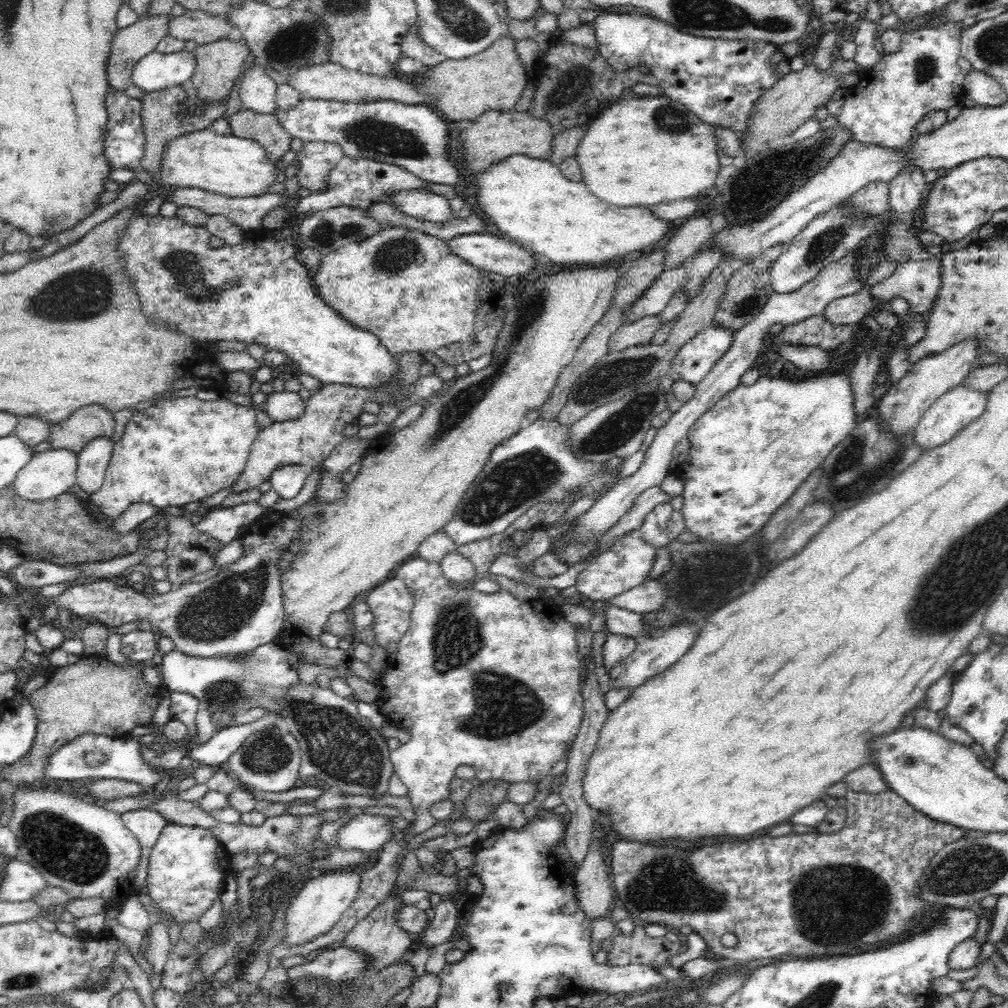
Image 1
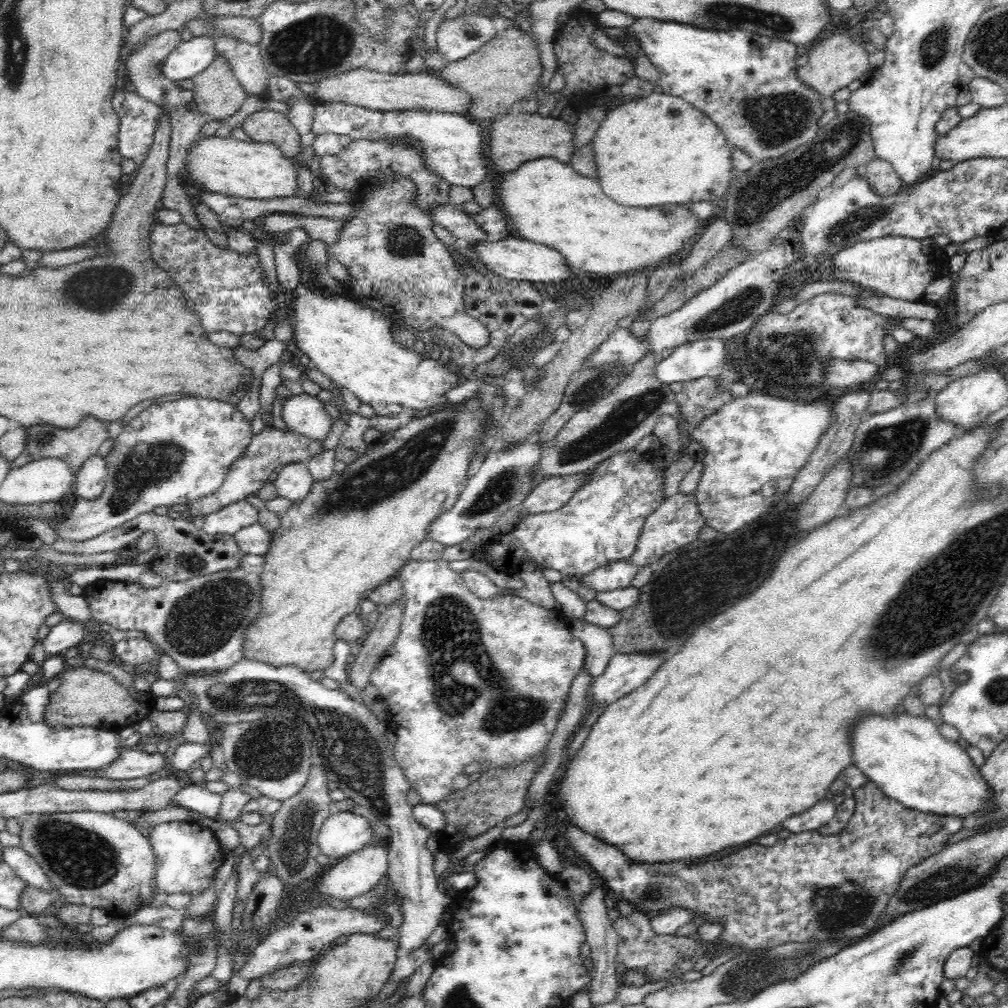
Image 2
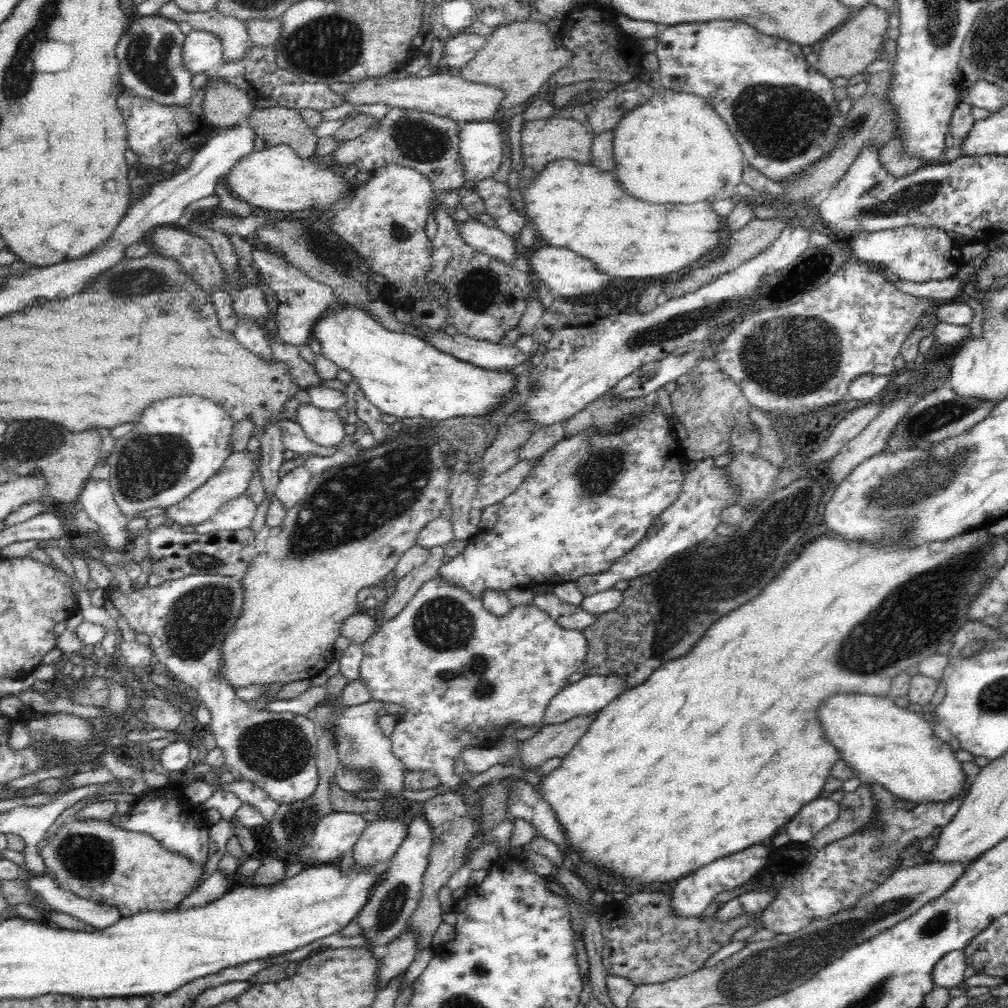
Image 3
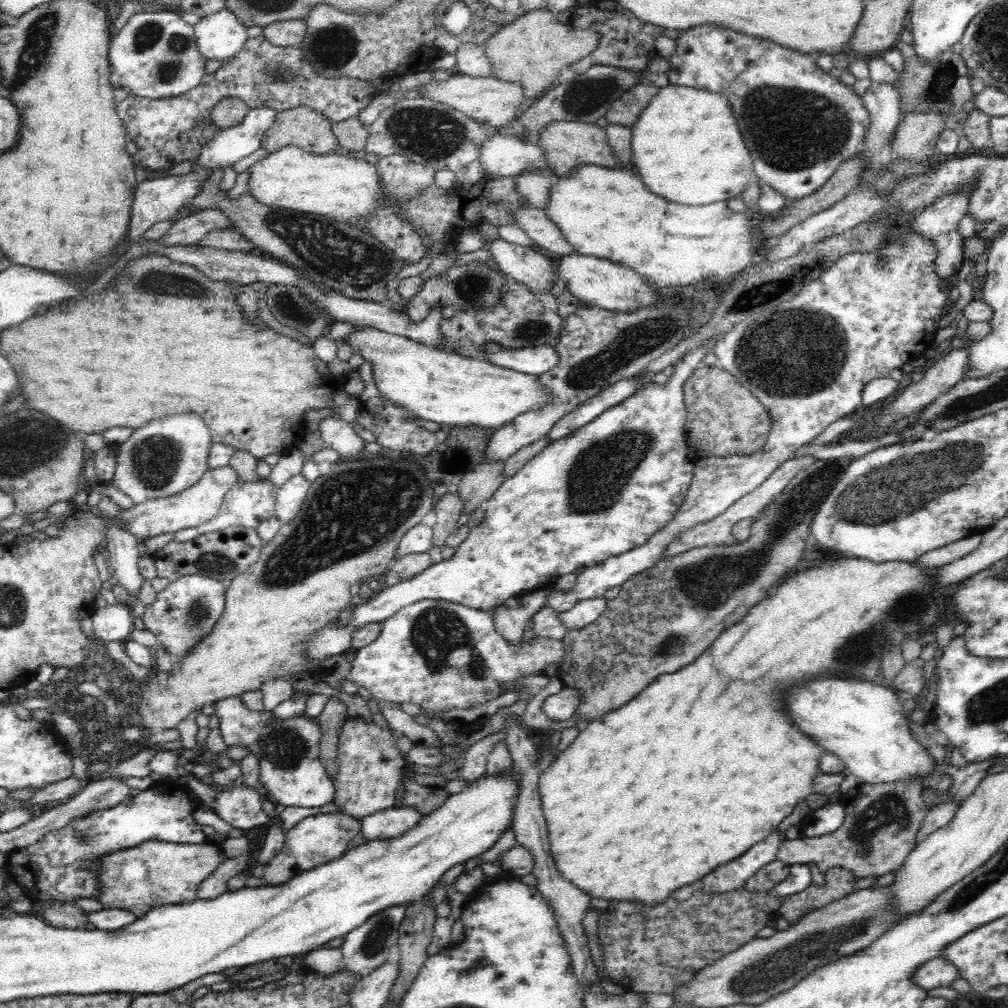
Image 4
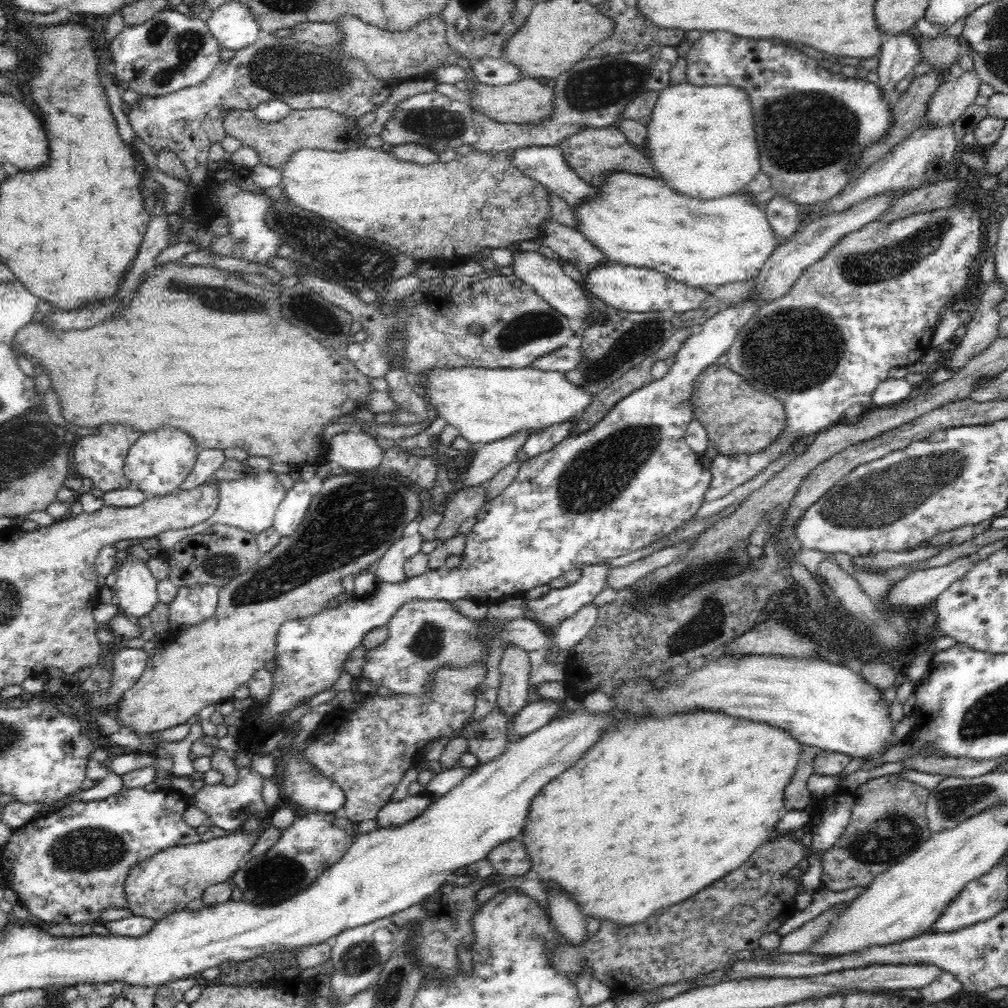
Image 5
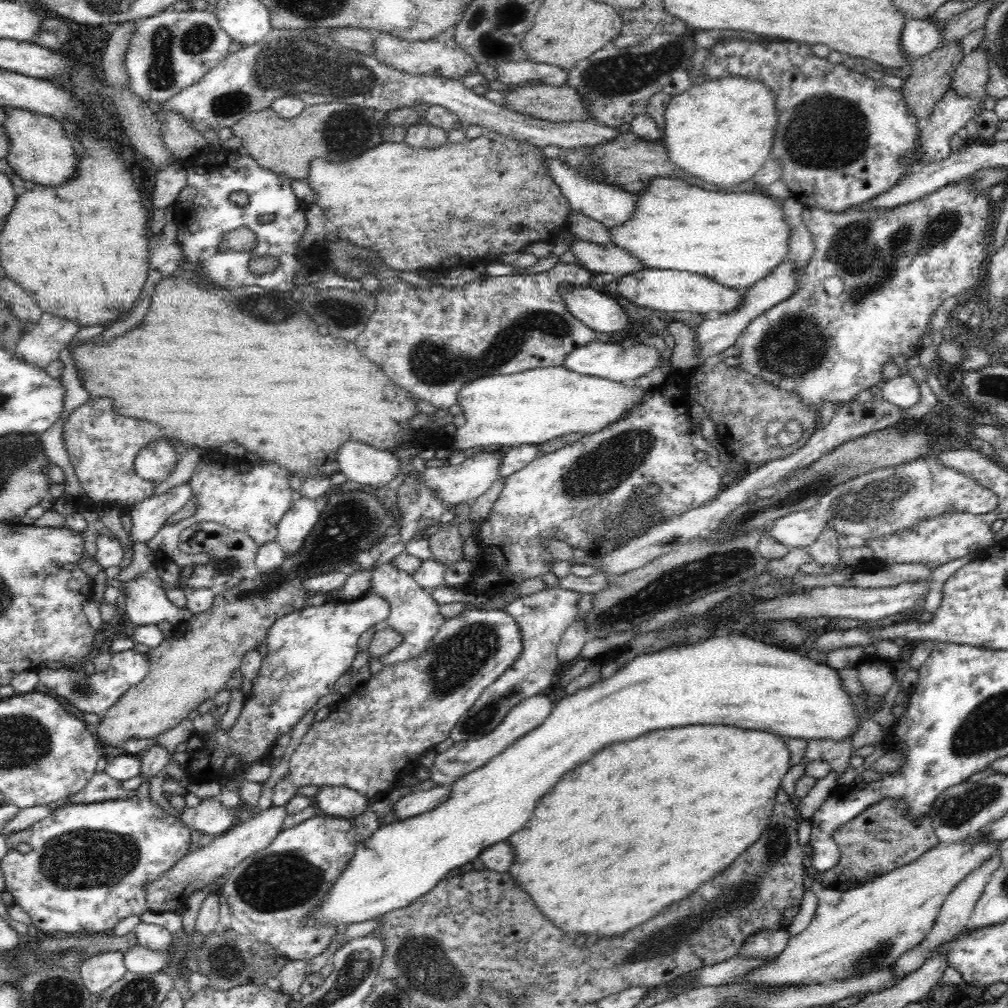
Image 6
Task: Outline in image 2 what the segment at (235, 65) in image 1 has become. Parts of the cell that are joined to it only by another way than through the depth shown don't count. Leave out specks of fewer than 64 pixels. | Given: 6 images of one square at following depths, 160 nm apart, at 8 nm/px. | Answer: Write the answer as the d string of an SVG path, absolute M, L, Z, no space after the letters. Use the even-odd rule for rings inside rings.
M214 52L210 65L192 79L193 100L201 114L223 121L232 116L247 98L247 93L233 76L227 58Z

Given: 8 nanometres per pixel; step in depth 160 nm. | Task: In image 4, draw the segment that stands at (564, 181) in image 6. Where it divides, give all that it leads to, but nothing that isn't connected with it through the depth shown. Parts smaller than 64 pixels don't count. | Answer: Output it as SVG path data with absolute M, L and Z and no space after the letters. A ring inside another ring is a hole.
M498 132L481 145L476 159L490 177L514 177L526 168L546 168L544 153L534 142L525 144Z

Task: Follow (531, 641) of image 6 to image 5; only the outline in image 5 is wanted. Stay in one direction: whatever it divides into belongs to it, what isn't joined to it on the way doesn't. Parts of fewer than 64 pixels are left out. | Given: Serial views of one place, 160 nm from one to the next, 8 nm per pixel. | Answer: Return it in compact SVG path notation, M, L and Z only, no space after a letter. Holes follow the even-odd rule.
M608 564L586 566L581 570L580 579L573 586L551 589L544 598L527 601L528 612L526 617L540 623L542 627L548 627L550 631L555 630L562 623L562 620L572 617L583 608L582 606L592 603L598 594L608 588L608 576L610 574L612 574L612 568ZM496 707L484 720L469 724L462 732L480 765L498 758L507 749L507 726L506 715Z

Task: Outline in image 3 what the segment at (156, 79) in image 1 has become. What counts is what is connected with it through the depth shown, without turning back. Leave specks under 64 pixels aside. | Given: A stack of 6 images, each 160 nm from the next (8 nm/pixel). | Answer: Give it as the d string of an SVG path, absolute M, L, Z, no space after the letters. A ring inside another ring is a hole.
M194 29L185 36L180 57L191 75L206 73L222 60L222 43L212 33Z

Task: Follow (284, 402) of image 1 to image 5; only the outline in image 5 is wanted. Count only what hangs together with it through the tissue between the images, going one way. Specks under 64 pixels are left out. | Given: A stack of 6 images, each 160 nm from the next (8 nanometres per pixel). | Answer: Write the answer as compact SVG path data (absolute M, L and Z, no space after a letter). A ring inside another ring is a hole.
M354 430L332 436L325 445L325 457L331 465L340 465L348 472L374 470L380 466L383 445L372 436Z

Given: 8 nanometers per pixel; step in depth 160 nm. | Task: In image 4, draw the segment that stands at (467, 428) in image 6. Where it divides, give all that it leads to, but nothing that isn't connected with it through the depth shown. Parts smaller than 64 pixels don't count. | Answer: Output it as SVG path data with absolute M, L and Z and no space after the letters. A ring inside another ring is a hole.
M356 325L352 332L342 336L342 341L352 347L354 355L360 355L364 362L370 363L376 389L386 401L412 413L416 418L424 418L430 422L448 424L451 427L480 426L496 429L511 422L518 414L540 408L550 400L550 391L536 383L538 379L534 375L504 369L482 358L467 358L452 351L435 349L404 335L384 332L371 326Z

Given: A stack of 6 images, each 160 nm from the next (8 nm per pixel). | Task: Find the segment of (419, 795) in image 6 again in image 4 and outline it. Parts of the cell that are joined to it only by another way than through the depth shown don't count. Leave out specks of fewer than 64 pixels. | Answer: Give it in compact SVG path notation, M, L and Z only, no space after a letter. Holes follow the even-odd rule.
M404 806L395 809L388 807L361 818L362 836L368 842L390 842L394 838L404 836L406 832L412 832L421 819L420 813L414 809Z

